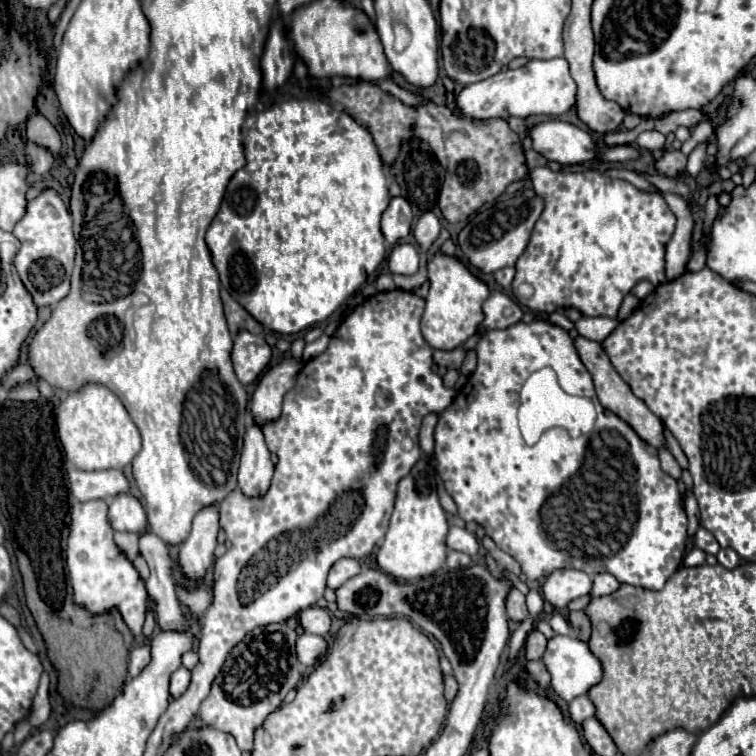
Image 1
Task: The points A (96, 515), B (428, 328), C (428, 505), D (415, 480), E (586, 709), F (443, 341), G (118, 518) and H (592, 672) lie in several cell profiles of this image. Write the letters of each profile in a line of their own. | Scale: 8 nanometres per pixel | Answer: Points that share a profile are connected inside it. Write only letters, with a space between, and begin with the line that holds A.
A
B F
C D
E
G
H

